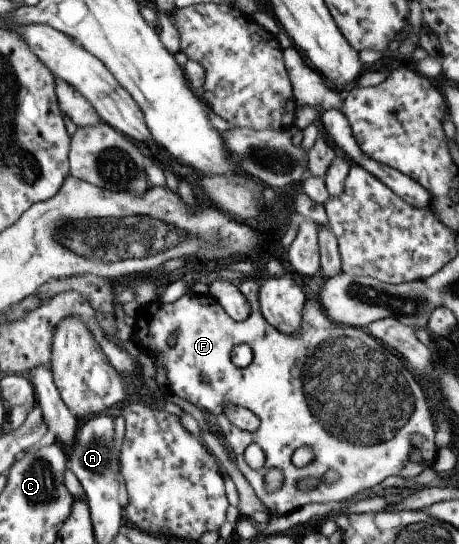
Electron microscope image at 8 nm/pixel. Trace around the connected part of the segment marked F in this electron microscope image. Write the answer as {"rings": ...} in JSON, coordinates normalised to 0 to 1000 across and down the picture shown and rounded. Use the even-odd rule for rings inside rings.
{"rings":[[[553,507],[538,511],[527,520],[521,520],[525,537],[542,550],[549,563],[549,575],[545,577],[545,583],[532,590],[514,590],[501,577],[495,577],[495,572],[486,566],[484,557],[458,540],[451,544],[436,542],[434,539],[418,540],[418,544],[399,542],[394,548],[388,548],[373,557],[344,553],[309,561],[294,579],[294,597],[290,601],[285,623],[296,631],[296,636],[303,638],[309,647],[320,647],[320,651],[353,667],[366,691],[364,713],[370,722],[403,733],[427,748],[434,748],[434,752],[438,756],[447,756],[449,761],[458,759],[471,767],[481,790],[488,794],[495,813],[499,813],[510,835],[514,836],[516,858],[529,871],[532,879],[542,886],[545,893],[553,899],[558,912],[564,919],[569,919],[571,926],[577,928],[582,938],[586,938],[586,945],[608,949],[617,949],[617,945],[634,945],[634,941],[643,941],[647,934],[656,934],[656,930],[664,930],[664,926],[673,926],[673,923],[699,923],[702,926],[712,926],[715,923],[747,923],[747,919],[767,917],[767,912],[782,908],[782,904],[808,901],[810,893],[817,893],[817,890],[830,890],[843,875],[869,875],[869,879],[895,882],[895,879],[904,879],[913,868],[922,868],[922,857],[939,853],[939,846],[943,846],[952,835],[948,816],[943,816],[943,798],[948,798],[948,790],[943,790],[943,772],[939,772],[939,761],[935,761],[935,754],[930,754],[930,746],[926,746],[922,721],[917,721],[917,713],[908,710],[908,702],[900,699],[900,691],[882,680],[882,673],[874,669],[874,662],[869,662],[861,651],[852,651],[852,647],[839,640],[839,634],[830,632],[830,627],[821,619],[806,616],[795,605],[763,601],[723,590],[706,572],[704,561],[688,546],[669,550],[667,575],[662,577],[662,590],[658,601],[654,603],[654,610],[645,616],[617,614],[614,608],[603,607],[603,603],[599,603],[571,575],[562,548],[564,531],[569,528],[571,526],[562,511]],[[377,612],[388,614],[388,631],[381,636],[373,636],[368,632],[368,623]],[[534,631],[549,642],[551,660],[538,675],[521,676],[508,669],[508,662],[503,662],[503,647],[508,647],[508,640],[512,640],[512,636]],[[492,739],[499,744],[542,752],[547,757],[560,761],[560,765],[566,765],[571,776],[566,785],[558,792],[547,794],[512,783],[512,779],[508,779],[503,770],[495,765],[492,750],[497,746],[492,744]],[[900,794],[913,794],[913,798],[922,801],[922,813],[917,813],[917,820],[913,820],[913,831],[919,840],[919,847],[915,849],[891,849],[891,831],[895,831],[895,824],[900,824],[900,820],[891,816],[891,801],[895,801]],[[551,814],[564,816],[580,835],[582,849],[577,851],[577,857],[564,864],[551,864],[551,860],[538,853],[534,842],[534,829]],[[662,820],[678,820],[678,824],[684,824],[688,840],[673,857],[651,860],[649,857],[643,857],[643,851],[636,847],[636,838],[649,824]],[[590,860],[610,860],[623,875],[617,897],[593,906],[588,906],[580,895],[580,871],[586,864],[590,864]],[[712,864],[728,864],[741,871],[741,879],[725,892],[715,893],[712,890],[695,886],[684,899],[656,901],[656,897],[651,897],[651,886],[656,886],[656,882],[664,882],[664,879],[691,879],[691,882],[697,884],[699,879],[708,875],[708,868],[712,868]]]}

